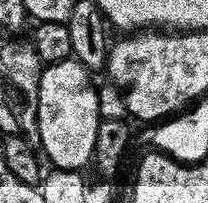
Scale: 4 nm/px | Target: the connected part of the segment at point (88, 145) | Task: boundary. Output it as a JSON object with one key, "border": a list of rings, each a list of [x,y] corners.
{"border":[[[74,58],[48,64],[42,70],[35,96],[40,150],[56,169],[81,171],[85,166],[90,166],[95,149],[95,133],[103,118],[101,99],[97,96],[93,79],[90,71]]]}

